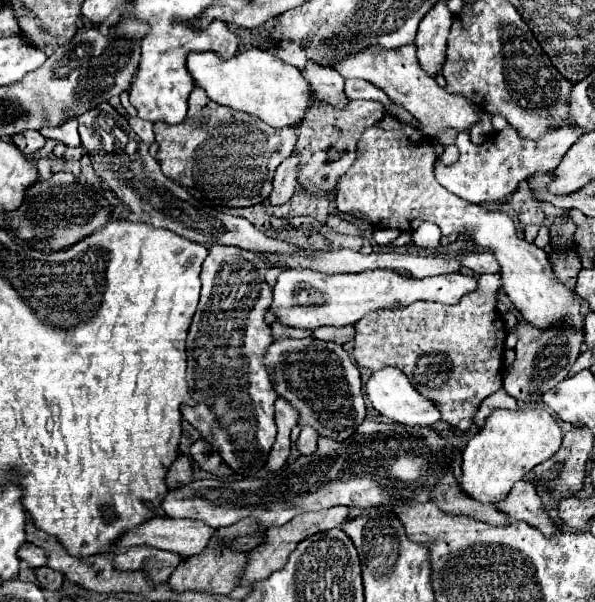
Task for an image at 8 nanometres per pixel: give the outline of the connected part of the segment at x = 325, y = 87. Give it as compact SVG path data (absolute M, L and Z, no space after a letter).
M307 64L307 68L303 70L303 78L307 78L313 84L315 96L319 100L325 100L327 104L337 108L347 104L347 96L343 92L345 78L337 70L323 68L317 64Z

